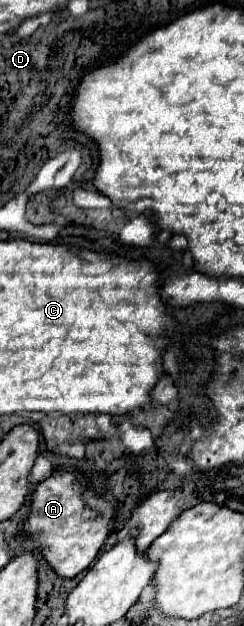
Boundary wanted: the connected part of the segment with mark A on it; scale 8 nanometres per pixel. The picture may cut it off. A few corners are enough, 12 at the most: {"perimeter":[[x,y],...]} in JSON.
{"perimeter":[[71,471],[31,491],[21,533],[75,577],[111,533],[115,503]]}

